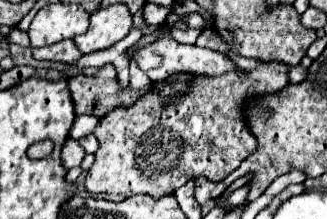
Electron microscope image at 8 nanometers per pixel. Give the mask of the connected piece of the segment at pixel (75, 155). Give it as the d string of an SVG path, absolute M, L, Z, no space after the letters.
M67 139L65 147L63 147L63 153L61 153L61 161L63 161L63 165L65 165L67 169L79 167L81 161L83 161L83 157L85 157L85 151L83 151L83 147L79 145L79 141L75 141L75 139Z

